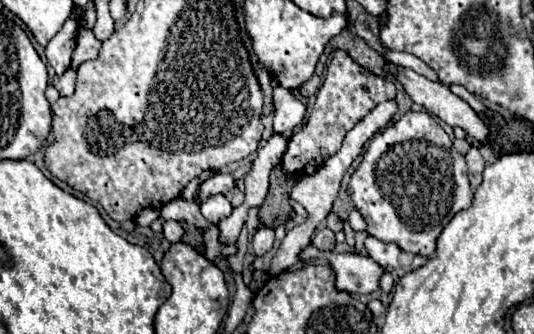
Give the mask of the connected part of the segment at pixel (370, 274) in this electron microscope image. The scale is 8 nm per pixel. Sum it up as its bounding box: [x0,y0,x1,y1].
[325,252,385,294]

